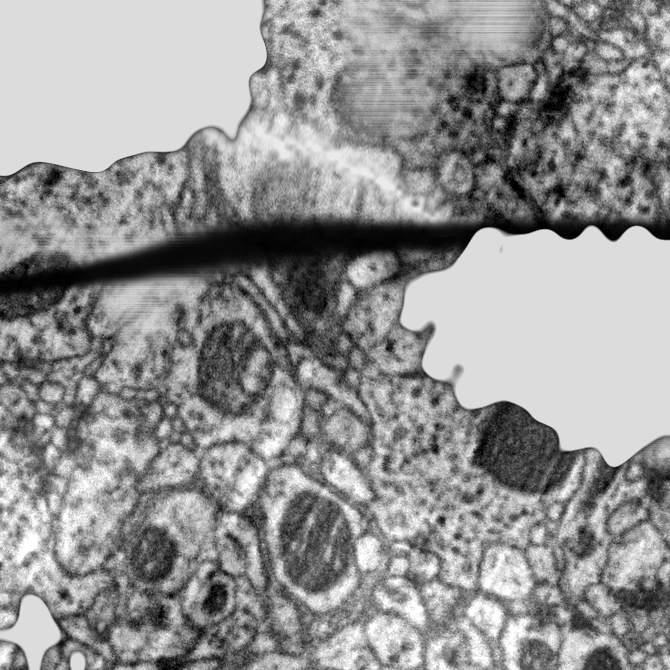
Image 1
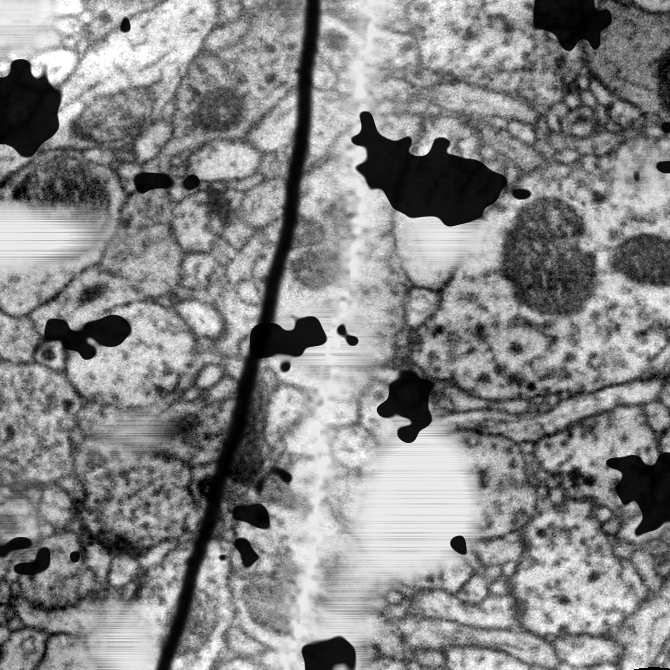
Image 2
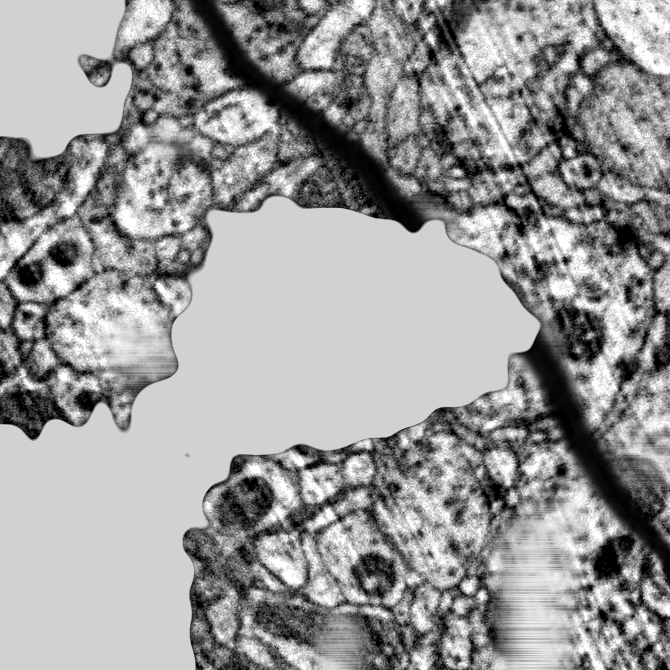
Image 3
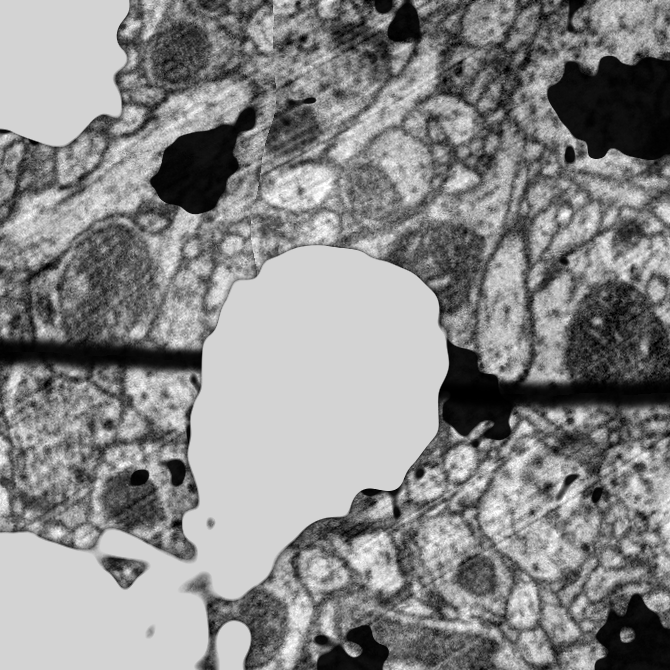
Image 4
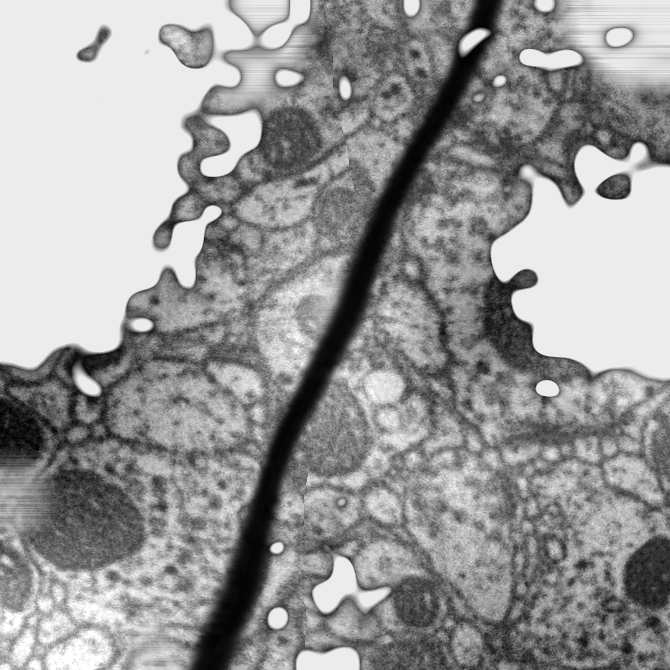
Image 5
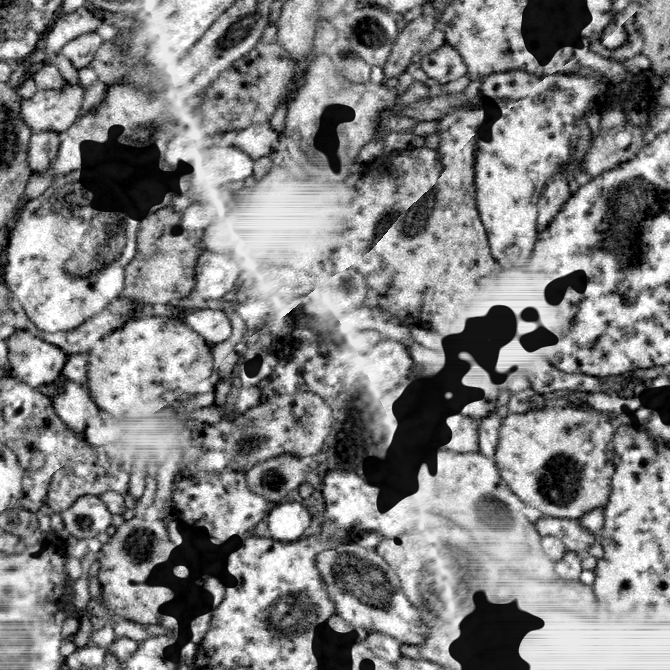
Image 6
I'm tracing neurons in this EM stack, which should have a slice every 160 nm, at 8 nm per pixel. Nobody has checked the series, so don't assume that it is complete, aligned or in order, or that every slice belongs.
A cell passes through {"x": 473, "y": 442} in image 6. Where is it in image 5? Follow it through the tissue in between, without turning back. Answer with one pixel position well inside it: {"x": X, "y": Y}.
{"x": 327, "y": 512}

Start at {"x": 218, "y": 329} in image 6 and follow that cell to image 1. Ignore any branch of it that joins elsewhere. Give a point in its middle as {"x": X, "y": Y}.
{"x": 376, "y": 264}

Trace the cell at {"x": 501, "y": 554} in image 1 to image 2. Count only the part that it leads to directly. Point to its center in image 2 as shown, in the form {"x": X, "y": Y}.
{"x": 19, "y": 657}

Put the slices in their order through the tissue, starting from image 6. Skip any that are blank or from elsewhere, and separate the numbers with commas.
6, 2, 4, 3, 5, 1

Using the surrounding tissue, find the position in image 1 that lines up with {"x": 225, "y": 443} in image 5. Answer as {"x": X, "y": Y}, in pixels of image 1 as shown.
{"x": 387, "y": 349}

